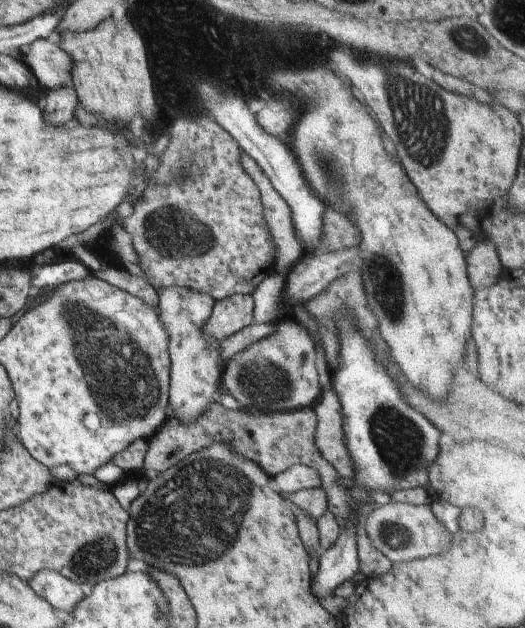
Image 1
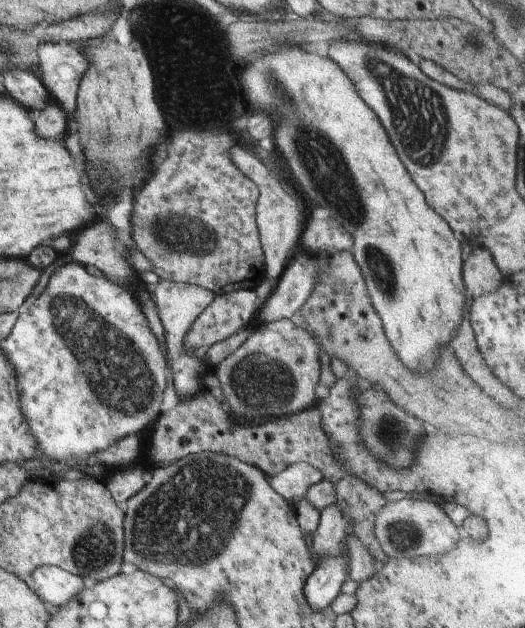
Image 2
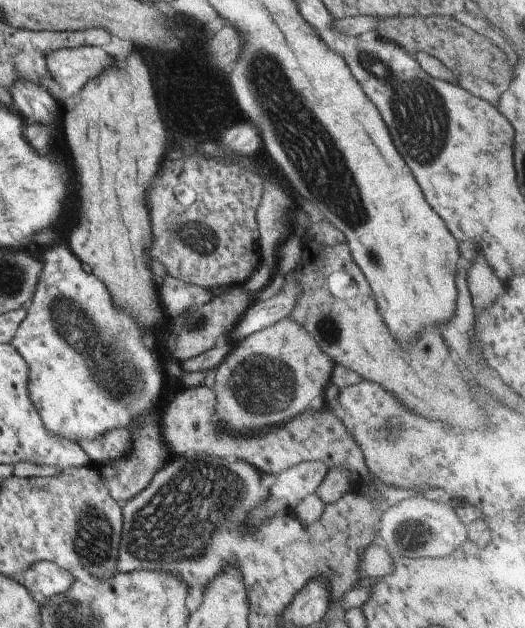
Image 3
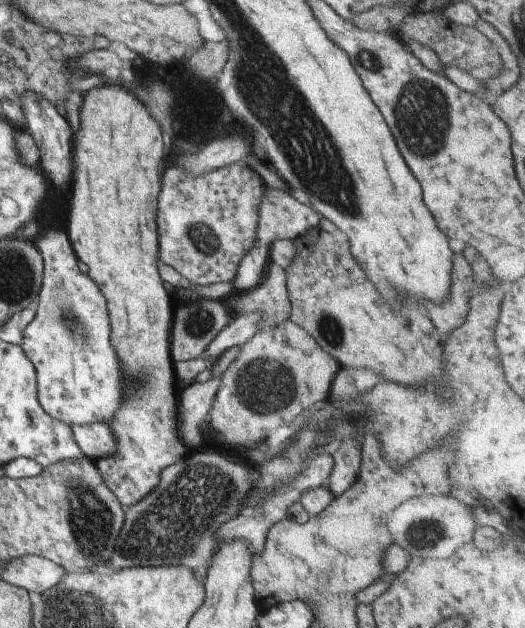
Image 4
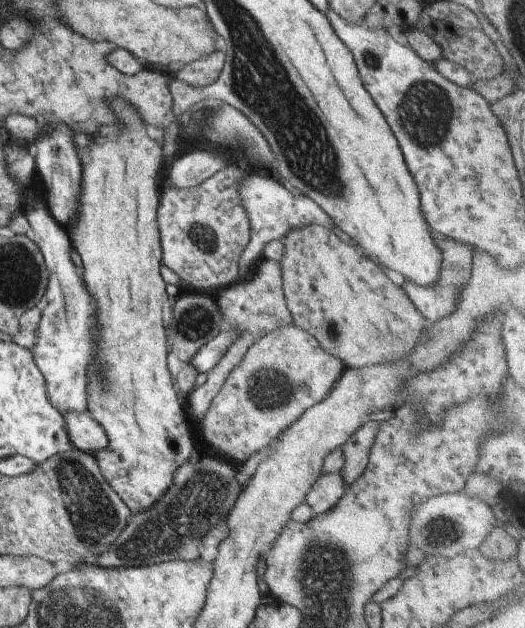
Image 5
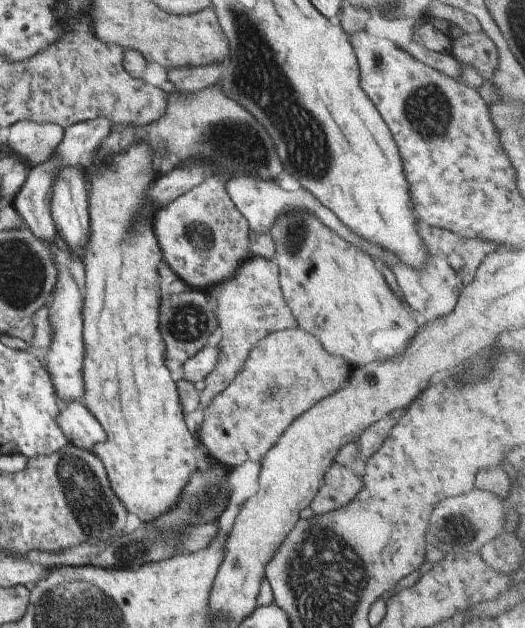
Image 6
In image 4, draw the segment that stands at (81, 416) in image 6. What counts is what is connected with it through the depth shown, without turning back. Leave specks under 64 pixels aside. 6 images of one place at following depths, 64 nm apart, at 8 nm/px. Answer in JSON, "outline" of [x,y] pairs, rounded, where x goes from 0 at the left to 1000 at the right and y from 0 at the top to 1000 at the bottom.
{"outline":[[[202,674],[143,675],[135,678],[135,686],[152,717],[171,732],[183,734],[190,728],[215,721],[221,699]]]}

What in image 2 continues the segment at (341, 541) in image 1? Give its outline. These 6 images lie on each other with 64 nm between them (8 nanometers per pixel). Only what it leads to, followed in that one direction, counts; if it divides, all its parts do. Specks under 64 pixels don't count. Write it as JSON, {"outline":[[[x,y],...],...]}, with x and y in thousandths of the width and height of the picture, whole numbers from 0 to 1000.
{"outline":[[[663,879],[651,887],[621,887],[594,909],[577,933],[577,947],[596,973],[613,973],[650,944],[648,936],[665,922]]]}

